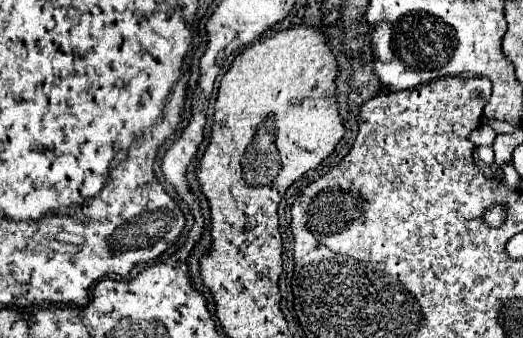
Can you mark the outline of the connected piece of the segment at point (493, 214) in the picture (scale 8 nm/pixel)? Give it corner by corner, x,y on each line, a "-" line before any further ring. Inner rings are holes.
494,206
494,208
490,208
490,210
484,214
484,220
486,220
486,224
490,224
490,226
500,226
500,224
504,222
504,218
506,218
506,214
504,214
504,210
502,210
500,206

